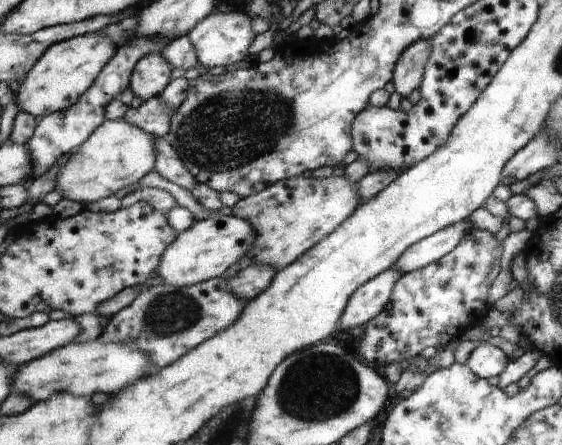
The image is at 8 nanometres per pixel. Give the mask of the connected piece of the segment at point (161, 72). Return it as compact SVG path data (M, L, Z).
M160 52L148 53L132 69L129 89L142 100L158 97L168 86L172 69Z

